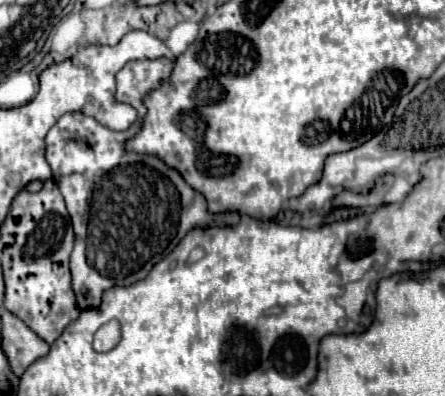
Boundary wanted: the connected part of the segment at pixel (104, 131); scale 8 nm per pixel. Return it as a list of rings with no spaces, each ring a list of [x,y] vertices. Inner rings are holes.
[[[155,58],[155,60],[131,60],[117,74],[115,100],[127,102],[139,112],[137,122],[129,130],[115,132],[115,130],[105,128],[91,116],[85,116],[81,112],[69,112],[69,114],[63,114],[59,122],[45,136],[45,144],[47,144],[45,160],[51,166],[53,180],[65,198],[65,204],[67,204],[67,210],[71,214],[71,222],[75,228],[75,248],[71,252],[71,274],[73,274],[73,290],[77,296],[77,306],[81,310],[97,308],[97,304],[101,304],[103,290],[111,286],[129,286],[143,280],[149,274],[149,270],[157,262],[161,262],[191,228],[233,226],[239,222],[237,212],[211,214],[207,210],[205,196],[193,190],[189,184],[185,184],[183,176],[175,168],[169,168],[161,158],[157,156],[141,158],[141,154],[125,150],[125,142],[141,130],[141,120],[147,112],[143,98],[147,96],[147,92],[153,92],[155,88],[159,88],[171,76],[171,72],[173,72],[171,60]]]

